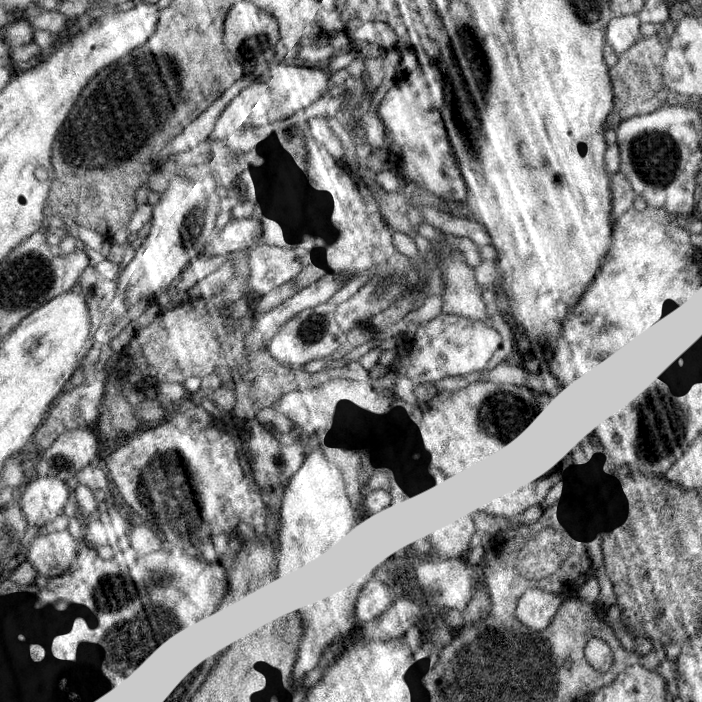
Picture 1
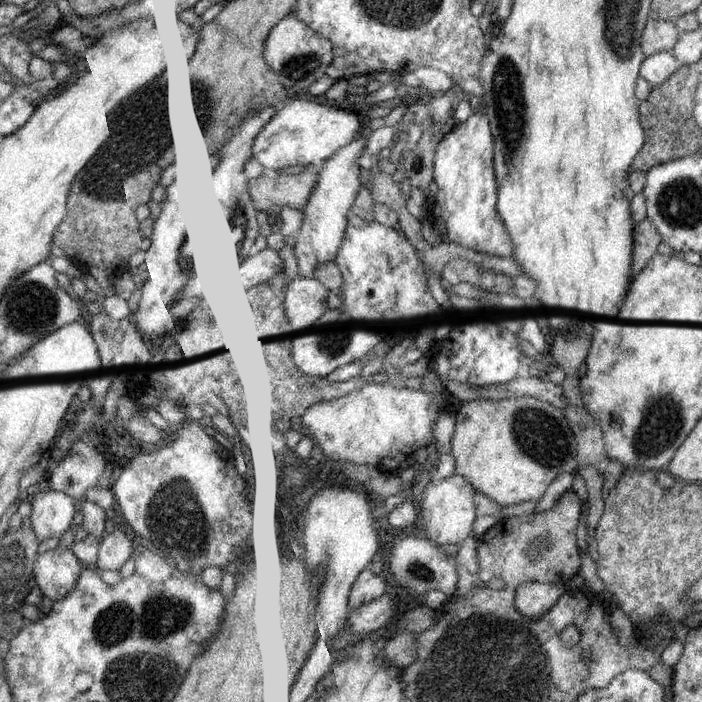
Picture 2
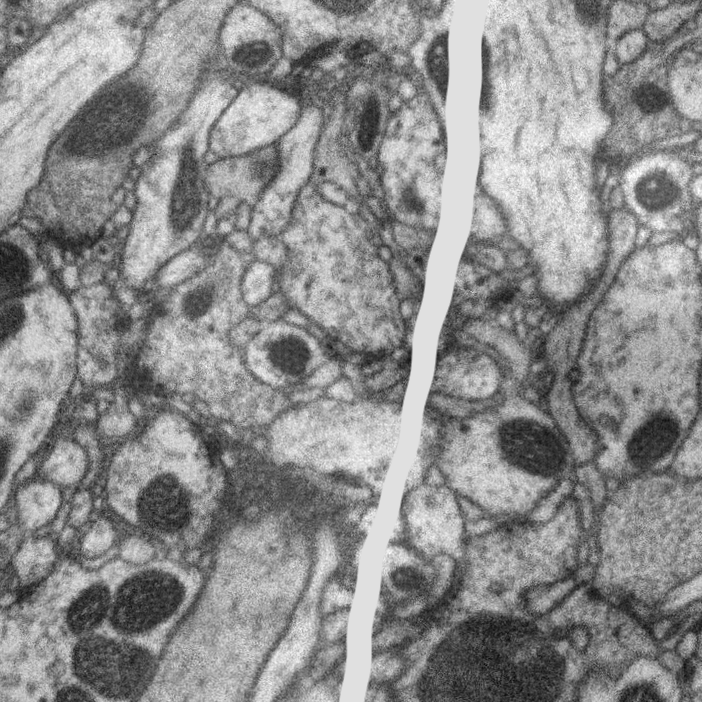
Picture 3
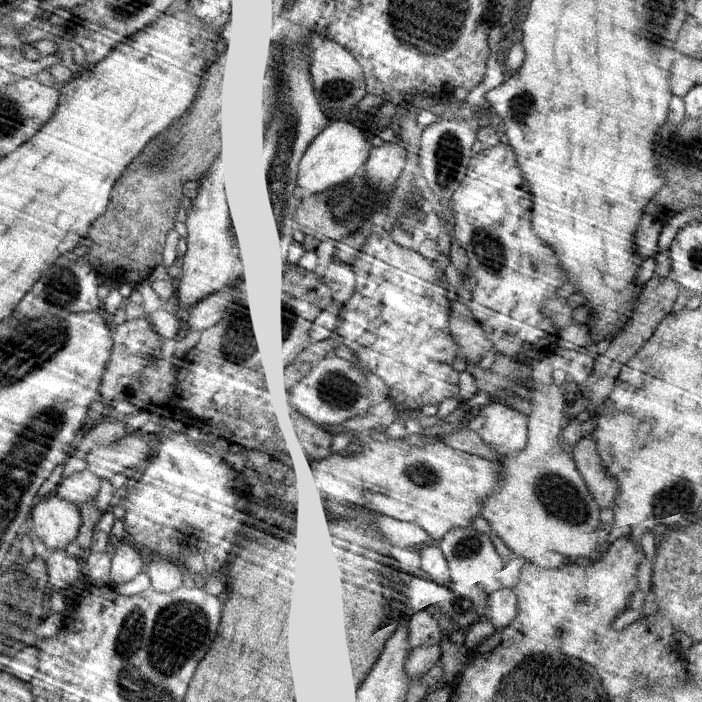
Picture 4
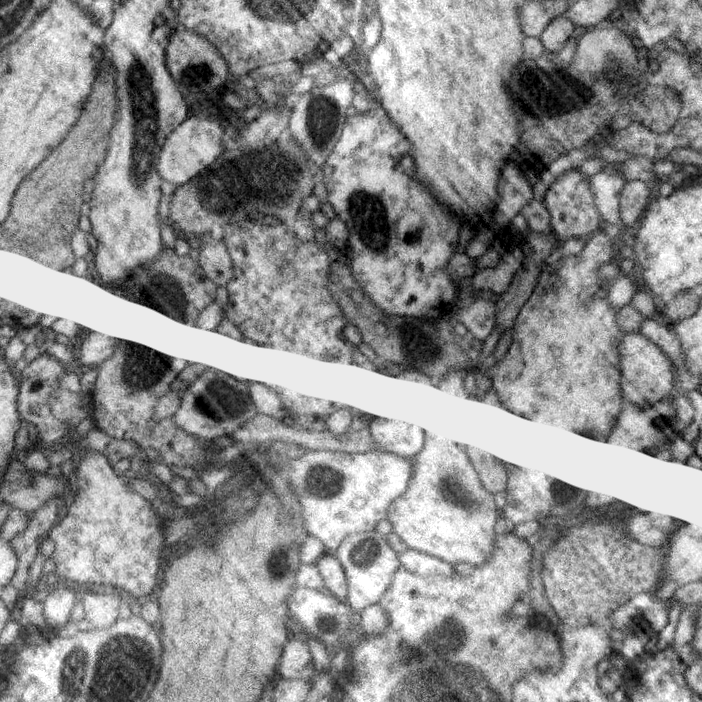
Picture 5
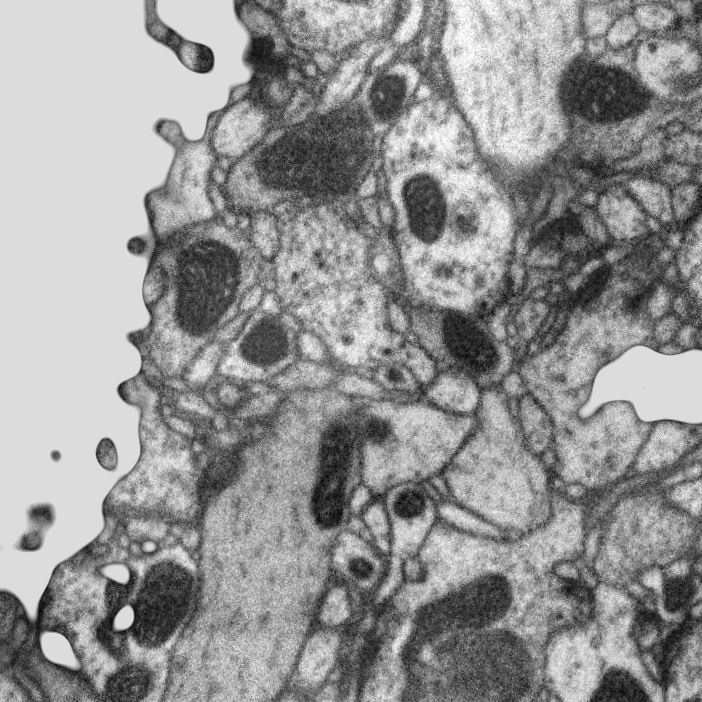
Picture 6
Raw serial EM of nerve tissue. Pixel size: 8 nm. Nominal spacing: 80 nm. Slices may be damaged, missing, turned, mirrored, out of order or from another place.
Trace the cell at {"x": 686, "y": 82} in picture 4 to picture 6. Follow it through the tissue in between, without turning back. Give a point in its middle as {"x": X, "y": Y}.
{"x": 598, "y": 17}

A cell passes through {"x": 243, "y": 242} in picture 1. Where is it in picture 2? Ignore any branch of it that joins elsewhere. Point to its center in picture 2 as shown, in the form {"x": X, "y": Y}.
{"x": 260, "y": 269}

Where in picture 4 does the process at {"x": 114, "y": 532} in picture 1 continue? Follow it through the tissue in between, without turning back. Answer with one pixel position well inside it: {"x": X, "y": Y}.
{"x": 127, "y": 563}

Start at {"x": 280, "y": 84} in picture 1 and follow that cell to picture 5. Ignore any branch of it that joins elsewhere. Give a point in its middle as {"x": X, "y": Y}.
{"x": 198, "y": 144}

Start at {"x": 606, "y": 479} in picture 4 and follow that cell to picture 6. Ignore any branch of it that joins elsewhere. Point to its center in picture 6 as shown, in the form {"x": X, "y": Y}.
{"x": 539, "y": 432}

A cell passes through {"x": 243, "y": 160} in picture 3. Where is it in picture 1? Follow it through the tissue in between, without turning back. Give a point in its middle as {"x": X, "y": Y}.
{"x": 226, "y": 167}

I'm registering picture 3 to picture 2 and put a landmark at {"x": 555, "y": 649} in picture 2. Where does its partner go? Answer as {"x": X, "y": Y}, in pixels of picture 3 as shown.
{"x": 564, "y": 647}

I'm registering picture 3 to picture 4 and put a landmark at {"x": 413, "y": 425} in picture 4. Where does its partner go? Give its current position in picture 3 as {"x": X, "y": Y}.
{"x": 359, "y": 381}

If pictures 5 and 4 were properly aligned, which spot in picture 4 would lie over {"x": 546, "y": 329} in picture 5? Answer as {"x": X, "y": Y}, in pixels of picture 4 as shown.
{"x": 646, "y": 387}

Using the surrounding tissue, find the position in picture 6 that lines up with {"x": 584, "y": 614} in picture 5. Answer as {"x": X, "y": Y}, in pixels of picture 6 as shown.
{"x": 628, "y": 578}

